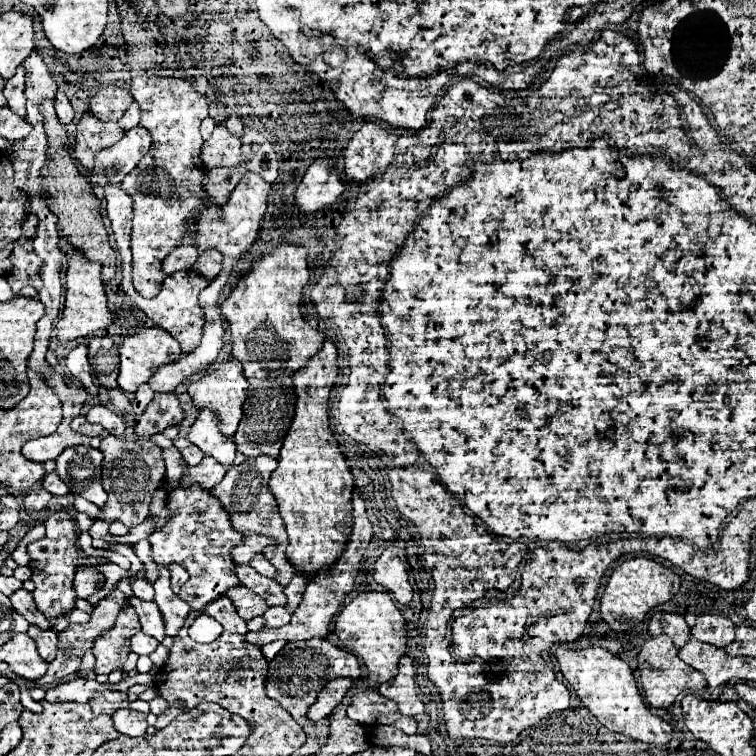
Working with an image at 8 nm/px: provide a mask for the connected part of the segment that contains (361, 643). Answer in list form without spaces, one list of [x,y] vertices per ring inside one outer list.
[[[361,592],[355,600],[351,600],[335,620],[335,634],[343,646],[365,664],[369,672],[369,686],[379,686],[395,678],[397,662],[407,654],[405,620],[387,592]]]

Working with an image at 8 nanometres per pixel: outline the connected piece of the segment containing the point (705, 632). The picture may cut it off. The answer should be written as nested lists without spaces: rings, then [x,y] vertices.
[[[701,614],[697,616],[697,624],[691,628],[693,638],[705,644],[713,644],[717,648],[725,648],[735,640],[735,626],[729,618],[717,614]]]

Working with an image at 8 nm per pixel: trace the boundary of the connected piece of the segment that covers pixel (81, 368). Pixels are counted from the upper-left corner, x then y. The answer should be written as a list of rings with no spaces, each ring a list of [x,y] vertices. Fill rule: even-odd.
[[[79,344],[77,348],[73,348],[69,352],[69,356],[65,358],[65,364],[67,364],[69,372],[85,386],[85,390],[91,396],[97,396],[97,386],[93,384],[91,366],[89,366],[89,360],[87,360],[87,346],[85,344]]]

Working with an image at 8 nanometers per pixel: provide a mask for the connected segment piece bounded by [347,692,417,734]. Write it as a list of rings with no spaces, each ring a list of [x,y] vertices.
[[[359,692],[351,700],[353,702],[347,708],[347,714],[359,724],[391,724],[405,734],[417,732],[417,722],[409,716],[403,716],[397,710],[397,704],[387,700],[379,692]]]

